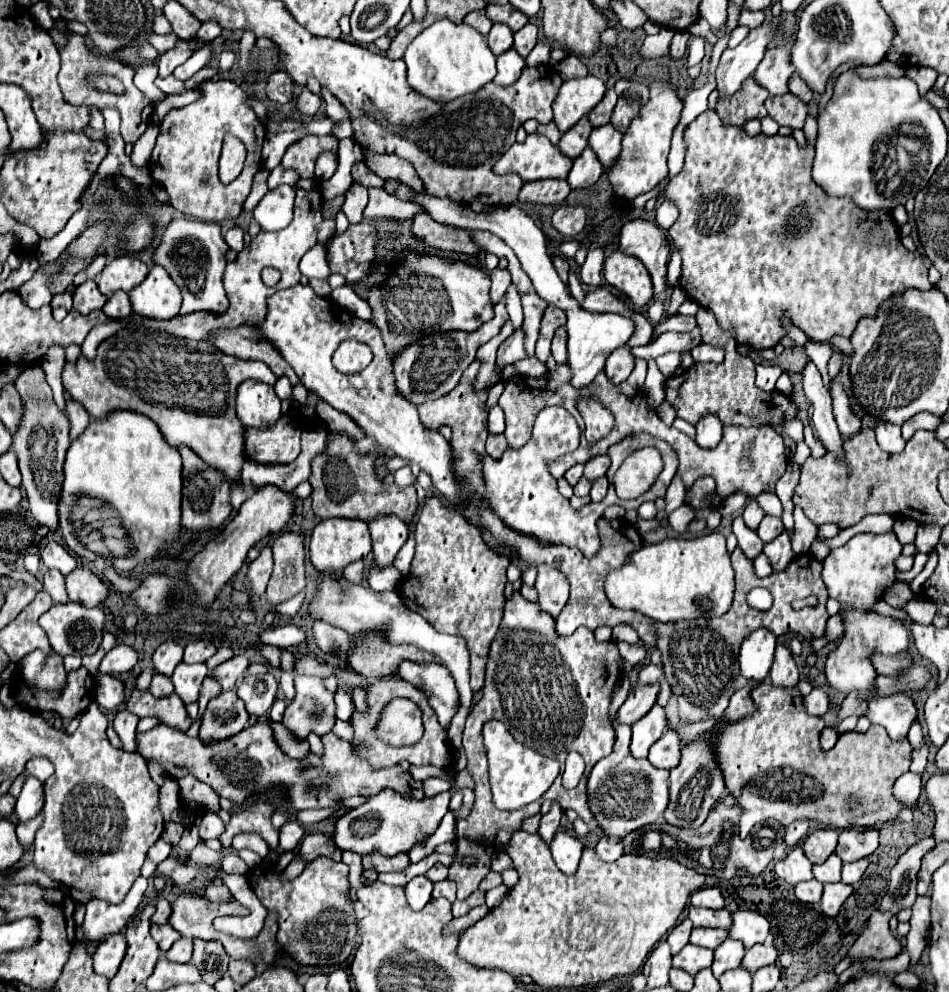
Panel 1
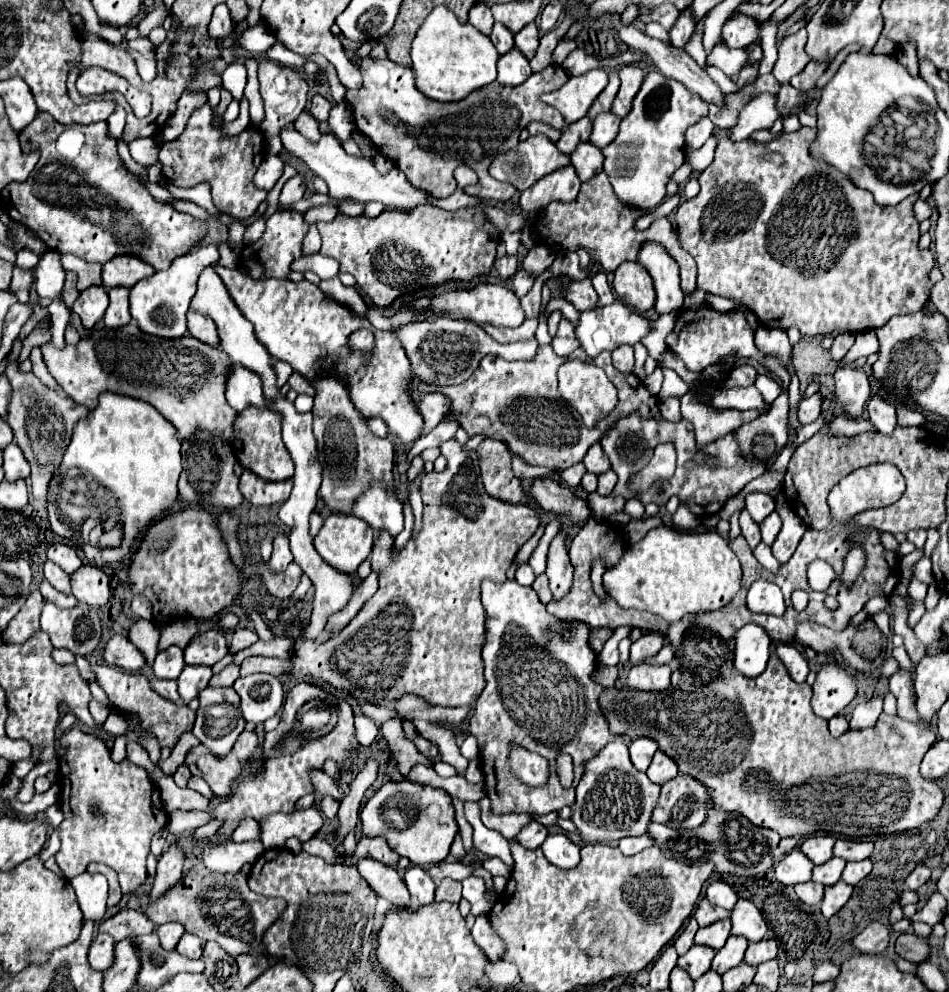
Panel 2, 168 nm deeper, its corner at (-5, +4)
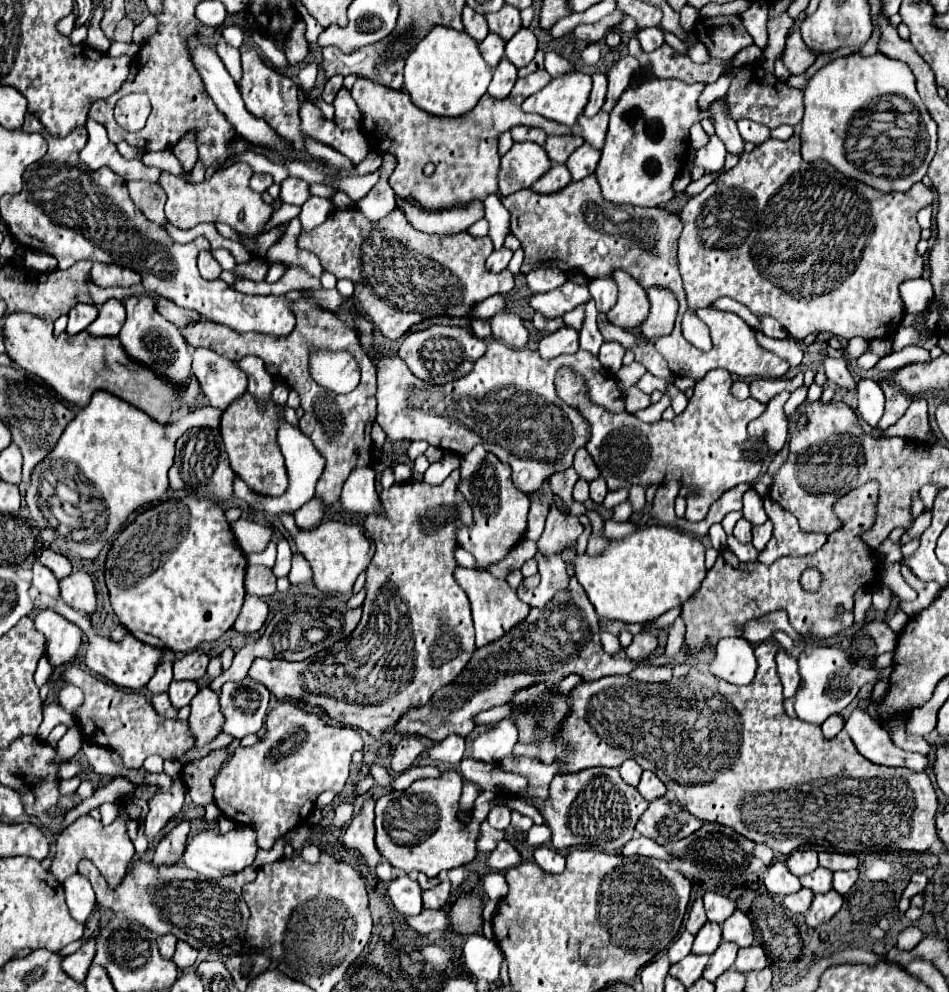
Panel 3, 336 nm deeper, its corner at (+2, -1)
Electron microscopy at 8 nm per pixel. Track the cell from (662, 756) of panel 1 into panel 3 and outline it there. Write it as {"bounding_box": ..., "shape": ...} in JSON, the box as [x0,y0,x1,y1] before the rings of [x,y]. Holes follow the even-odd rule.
{"bounding_box":[638,771,666,801],"shape":[[[644,771],[642,773],[642,779],[638,783],[638,791],[640,795],[646,799],[646,801],[654,801],[656,797],[664,797],[666,795],[666,785],[654,775],[654,773],[648,773]]]}

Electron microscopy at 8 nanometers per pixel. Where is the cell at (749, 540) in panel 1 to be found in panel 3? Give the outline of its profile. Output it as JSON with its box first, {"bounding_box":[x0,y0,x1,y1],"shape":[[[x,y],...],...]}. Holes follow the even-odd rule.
{"bounding_box":[732,519,752,543],"shape":[[[740,519],[736,525],[734,525],[734,531],[732,535],[740,541],[740,543],[750,543],[752,541],[752,523],[746,521],[746,519]]]}

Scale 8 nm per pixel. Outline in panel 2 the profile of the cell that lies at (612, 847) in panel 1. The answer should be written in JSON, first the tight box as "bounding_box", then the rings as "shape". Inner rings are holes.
{"bounding_box":[617,834,653,856],"shape":[[[645,834],[645,836],[637,836],[637,838],[621,838],[617,846],[625,856],[633,856],[635,852],[641,852],[643,848],[647,848],[651,844],[653,844],[653,840]]]}

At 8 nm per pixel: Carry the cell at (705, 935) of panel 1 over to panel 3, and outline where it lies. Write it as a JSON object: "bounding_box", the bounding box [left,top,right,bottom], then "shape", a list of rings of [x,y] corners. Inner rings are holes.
{"bounding_box":[692,923,722,955],"shape":[[[706,923],[698,933],[696,933],[696,939],[694,939],[694,945],[692,945],[692,953],[694,955],[712,955],[718,945],[722,941],[722,933],[720,933],[720,925],[716,923]]]}

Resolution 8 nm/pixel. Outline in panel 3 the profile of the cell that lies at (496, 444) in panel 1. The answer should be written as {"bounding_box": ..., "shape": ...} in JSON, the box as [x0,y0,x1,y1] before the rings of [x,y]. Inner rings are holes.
{"bounding_box":[456,445,530,571],"shape":[[[476,445],[472,451],[462,455],[458,491],[472,507],[474,521],[472,525],[462,525],[456,529],[456,543],[474,555],[476,571],[486,571],[492,563],[502,561],[524,539],[530,497],[514,487],[508,465],[488,453],[482,445]]]}

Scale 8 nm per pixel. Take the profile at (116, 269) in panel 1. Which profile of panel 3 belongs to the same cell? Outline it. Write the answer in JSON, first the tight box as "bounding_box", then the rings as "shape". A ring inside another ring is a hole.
{"bounding_box":[92,263,140,287],"shape":[[[94,263],[92,281],[98,287],[132,287],[140,283],[140,275],[128,267]]]}

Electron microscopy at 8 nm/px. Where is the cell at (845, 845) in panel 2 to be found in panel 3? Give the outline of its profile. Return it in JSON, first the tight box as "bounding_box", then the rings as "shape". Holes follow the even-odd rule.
{"bounding_box":[820,853,858,871],"shape":[[[820,853],[820,867],[826,867],[830,871],[840,871],[840,869],[856,869],[858,867],[858,857],[856,855],[846,855],[846,853]]]}

